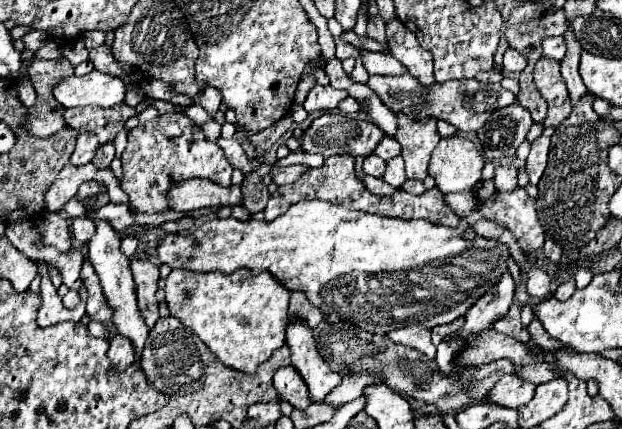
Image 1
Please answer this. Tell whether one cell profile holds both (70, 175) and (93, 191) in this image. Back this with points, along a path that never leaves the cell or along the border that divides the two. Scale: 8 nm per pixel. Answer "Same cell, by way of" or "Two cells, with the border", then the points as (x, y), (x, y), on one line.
Two cells, with the border (75, 196), (78, 188), (84, 182), (97, 180), (107, 186), (110, 203)

